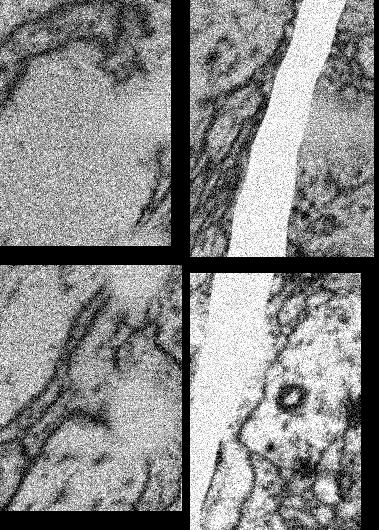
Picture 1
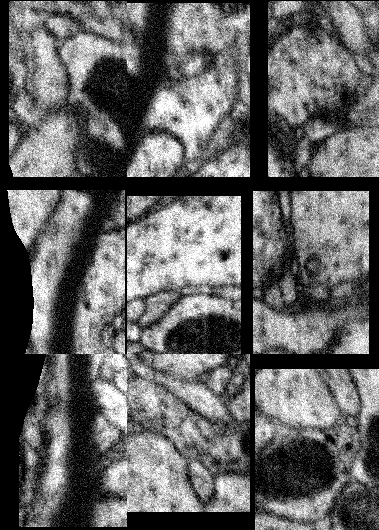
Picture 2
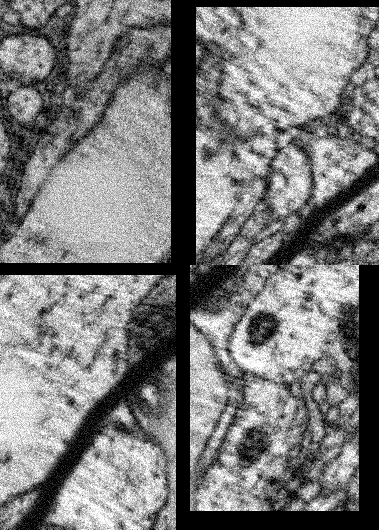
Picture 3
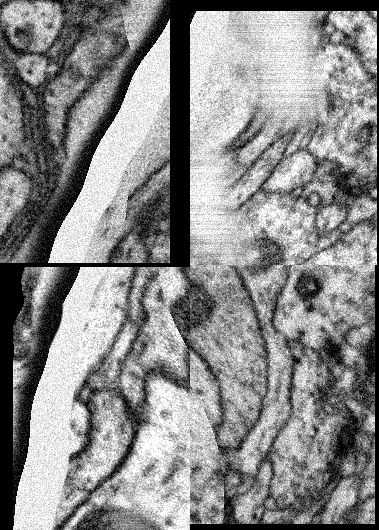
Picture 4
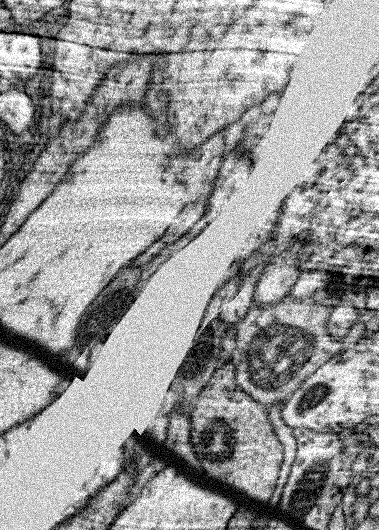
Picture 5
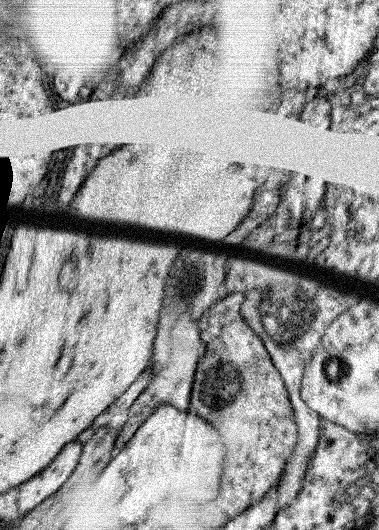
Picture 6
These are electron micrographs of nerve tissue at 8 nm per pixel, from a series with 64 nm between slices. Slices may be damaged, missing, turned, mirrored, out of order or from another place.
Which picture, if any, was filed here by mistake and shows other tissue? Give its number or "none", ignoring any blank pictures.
2

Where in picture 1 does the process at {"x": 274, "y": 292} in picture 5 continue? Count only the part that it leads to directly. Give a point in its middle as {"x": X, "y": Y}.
{"x": 212, "y": 245}

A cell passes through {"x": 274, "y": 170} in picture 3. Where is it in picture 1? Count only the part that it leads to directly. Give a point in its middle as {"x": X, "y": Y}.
{"x": 245, "y": 102}

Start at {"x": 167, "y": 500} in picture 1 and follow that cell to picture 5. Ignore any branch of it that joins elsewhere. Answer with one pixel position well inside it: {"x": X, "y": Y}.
{"x": 234, "y": 435}

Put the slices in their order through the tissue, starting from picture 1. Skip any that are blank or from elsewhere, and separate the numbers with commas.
1, 4, 6, 3, 5

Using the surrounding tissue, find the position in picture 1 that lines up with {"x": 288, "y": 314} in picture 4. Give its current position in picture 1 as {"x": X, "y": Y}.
{"x": 257, "y": 429}

